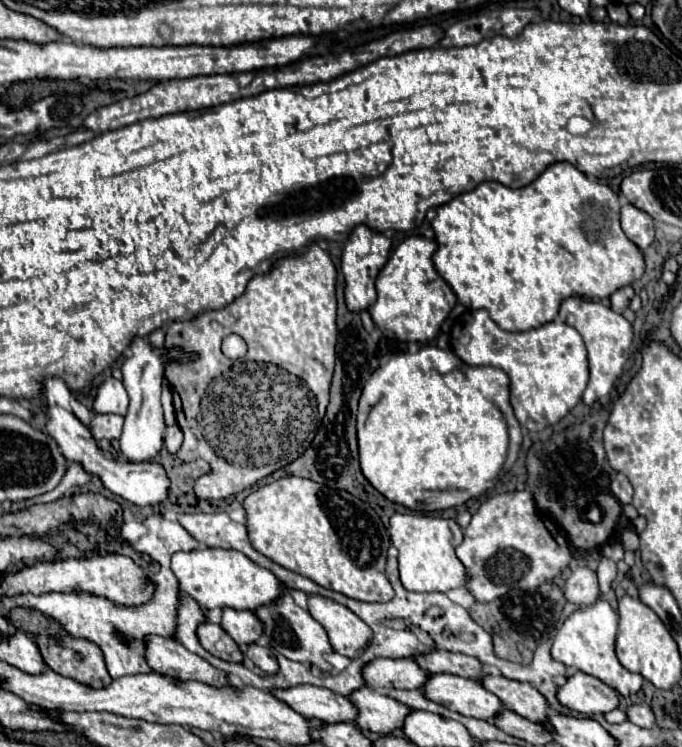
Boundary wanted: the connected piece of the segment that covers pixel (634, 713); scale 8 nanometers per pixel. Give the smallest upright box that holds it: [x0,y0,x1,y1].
[624,705,654,729]

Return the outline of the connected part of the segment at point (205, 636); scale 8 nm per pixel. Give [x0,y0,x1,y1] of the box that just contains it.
[196,621,242,663]

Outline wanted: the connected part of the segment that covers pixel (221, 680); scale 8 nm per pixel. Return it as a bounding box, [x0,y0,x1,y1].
[144,637,230,687]

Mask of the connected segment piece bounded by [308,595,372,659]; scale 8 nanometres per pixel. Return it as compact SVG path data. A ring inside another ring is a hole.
M308 595L310 615L326 629L330 645L344 657L358 657L370 643L370 627L348 607L320 595Z

